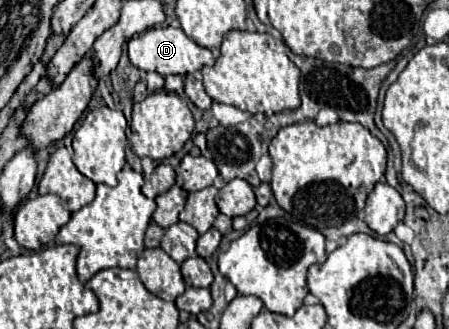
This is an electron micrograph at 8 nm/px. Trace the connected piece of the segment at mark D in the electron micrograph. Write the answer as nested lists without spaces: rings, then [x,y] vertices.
[[[153,27],[129,39],[129,59],[141,71],[157,71],[159,75],[189,75],[205,65],[211,65],[213,53],[195,41],[191,41],[183,29],[175,27]]]

